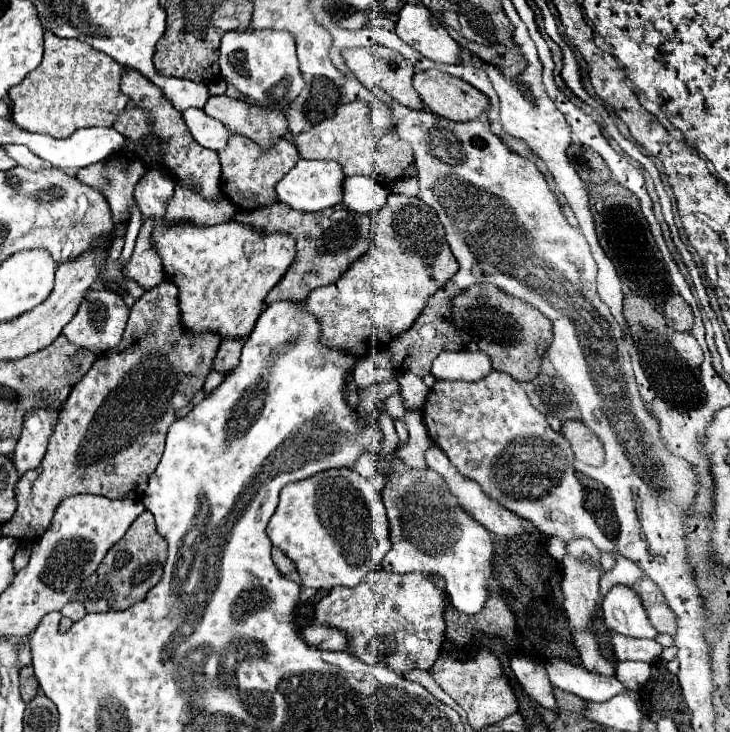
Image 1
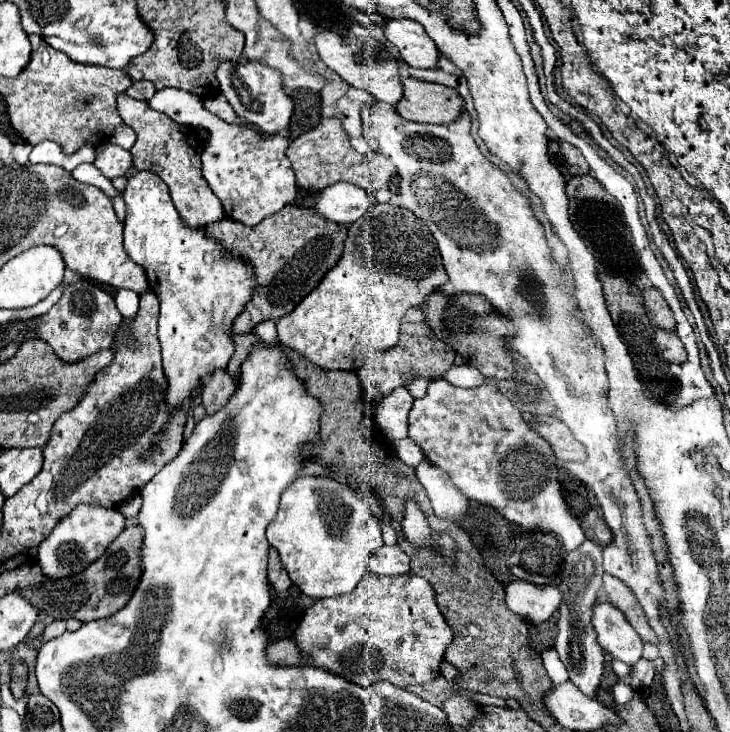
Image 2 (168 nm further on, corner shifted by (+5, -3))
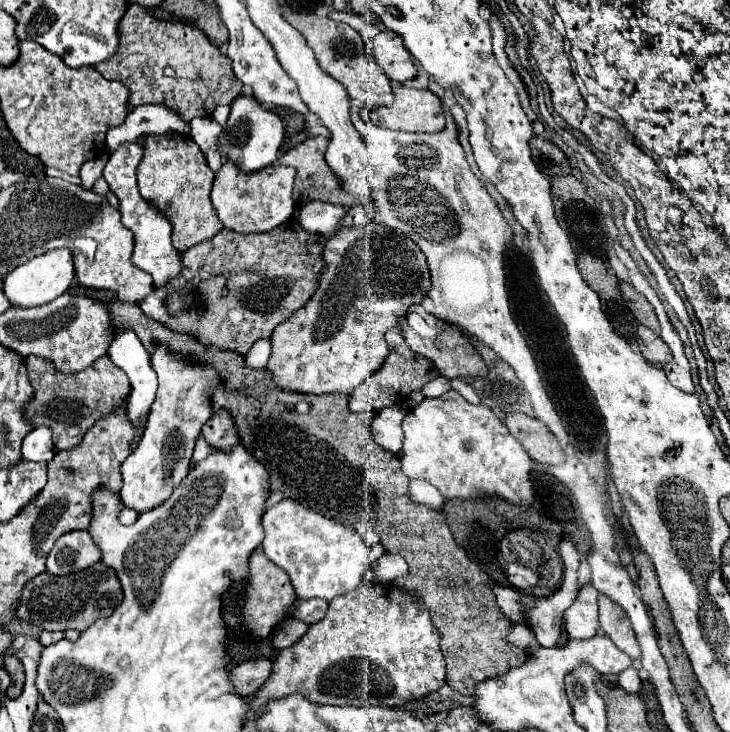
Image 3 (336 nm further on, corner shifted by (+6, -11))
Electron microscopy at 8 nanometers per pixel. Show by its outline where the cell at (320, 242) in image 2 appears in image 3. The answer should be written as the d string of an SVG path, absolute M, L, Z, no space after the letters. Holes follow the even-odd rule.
M296 218L262 234L236 234L234 230L224 228L214 238L186 250L182 254L182 274L170 280L170 286L202 292L200 312L190 310L168 316L164 308L166 288L152 290L140 302L140 308L146 316L176 332L192 334L202 344L214 344L220 350L246 354L256 340L270 338L274 328L286 322L314 294L320 274L326 268L322 258L326 240L326 236L306 232Z

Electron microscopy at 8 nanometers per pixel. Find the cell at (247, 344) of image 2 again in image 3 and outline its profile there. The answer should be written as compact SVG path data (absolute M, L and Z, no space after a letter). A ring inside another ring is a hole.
M112 302L108 308L116 332L120 332L122 326L134 328L150 354L158 342L168 342L172 350L212 364L220 372L222 382L214 392L212 404L214 408L230 410L242 444L266 466L272 492L280 490L286 498L294 498L344 524L354 524L360 518L366 522L382 522L380 544L386 552L400 554L410 566L410 572L394 584L416 594L430 608L434 626L442 634L446 684L452 690L472 696L478 682L506 674L510 668L518 668L528 660L526 652L508 642L512 624L496 604L496 594L488 586L490 576L458 546L442 512L410 500L406 492L410 480L402 476L398 456L374 442L370 428L372 414L350 412L348 396L340 394L316 396L282 392L274 388L268 368L248 368L246 356L238 352L202 346L202 342L190 334L176 336L176 332L164 324L150 320L136 304Z

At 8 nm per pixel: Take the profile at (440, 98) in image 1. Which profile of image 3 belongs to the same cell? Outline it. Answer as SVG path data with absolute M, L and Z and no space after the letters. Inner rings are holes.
M394 86L394 102L390 106L362 110L362 118L376 126L404 132L440 132L446 124L442 102L430 90Z

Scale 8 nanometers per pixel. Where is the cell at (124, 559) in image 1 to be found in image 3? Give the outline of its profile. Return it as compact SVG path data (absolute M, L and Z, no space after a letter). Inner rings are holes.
M102 560L94 566L80 570L70 576L52 576L48 572L38 574L26 588L22 590L22 596L18 598L18 606L14 608L14 616L18 620L32 622L40 630L86 630L92 626L98 618L110 616L118 604L122 602L124 592L120 586L120 580L116 572L106 566Z

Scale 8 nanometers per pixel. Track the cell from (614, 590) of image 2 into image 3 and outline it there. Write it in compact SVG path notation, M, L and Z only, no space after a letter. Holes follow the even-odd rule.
M600 596L598 606L600 606L602 632L606 632L612 638L612 642L628 656L640 658L642 650L638 648L638 640L634 636L634 630L630 628L630 620L626 612L622 612L622 608L618 608L618 604L614 604L608 596Z

